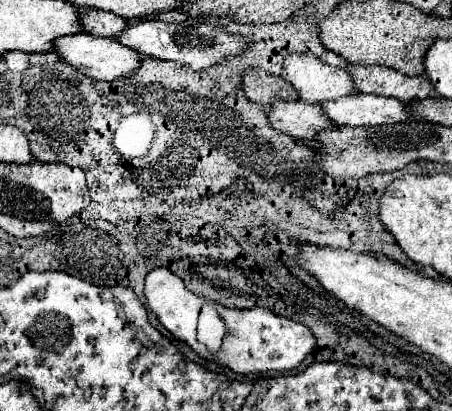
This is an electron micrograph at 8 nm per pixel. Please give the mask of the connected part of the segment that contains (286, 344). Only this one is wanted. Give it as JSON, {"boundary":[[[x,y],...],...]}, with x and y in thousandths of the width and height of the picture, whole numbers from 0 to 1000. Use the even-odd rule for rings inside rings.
{"boundary":[[[473,740],[482,764],[491,769],[504,813],[496,818],[491,847],[482,856],[447,861],[447,871],[473,876],[482,886],[504,891],[518,905],[593,905],[593,900],[646,900],[664,891],[664,881],[695,856],[699,822],[664,783],[615,769],[588,749],[553,749],[553,754],[513,754],[487,740]]]}

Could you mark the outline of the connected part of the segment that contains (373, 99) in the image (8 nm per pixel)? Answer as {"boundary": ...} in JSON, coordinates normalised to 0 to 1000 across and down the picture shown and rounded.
{"boundary":[[[827,229],[757,234],[726,253],[708,253],[717,282],[739,302],[765,307],[827,307],[827,302],[876,302],[907,292],[903,258],[876,238],[850,238]]]}

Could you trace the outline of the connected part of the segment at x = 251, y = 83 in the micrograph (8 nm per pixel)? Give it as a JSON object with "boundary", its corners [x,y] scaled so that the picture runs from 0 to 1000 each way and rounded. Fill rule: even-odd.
{"boundary":[[[549,165],[535,185],[535,219],[558,248],[593,258],[606,243],[659,243],[646,204],[619,185],[593,180],[580,165]]]}

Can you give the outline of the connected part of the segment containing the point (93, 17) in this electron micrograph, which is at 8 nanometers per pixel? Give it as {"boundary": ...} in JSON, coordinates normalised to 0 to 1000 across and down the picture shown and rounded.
{"boundary":[[[208,19],[181,24],[173,49],[186,78],[208,83],[208,88],[230,88],[230,92],[257,92],[279,63],[274,44],[230,29],[230,24],[208,24]]]}

